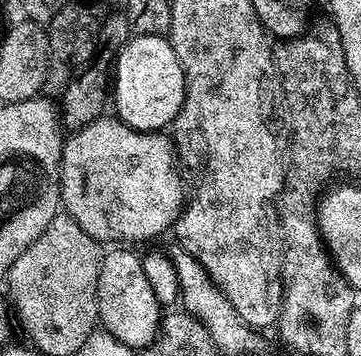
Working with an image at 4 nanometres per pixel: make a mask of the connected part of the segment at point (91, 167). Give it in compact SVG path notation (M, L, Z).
M102 115L87 123L87 127L72 130L64 138L61 147L63 209L98 243L145 241L159 233L168 234L174 228L172 219L153 219L153 191L143 193L143 199L139 197L137 203L137 173L141 171L143 157L145 163L151 163L157 169L179 165L172 140L164 132L144 133L132 129L113 115Z

